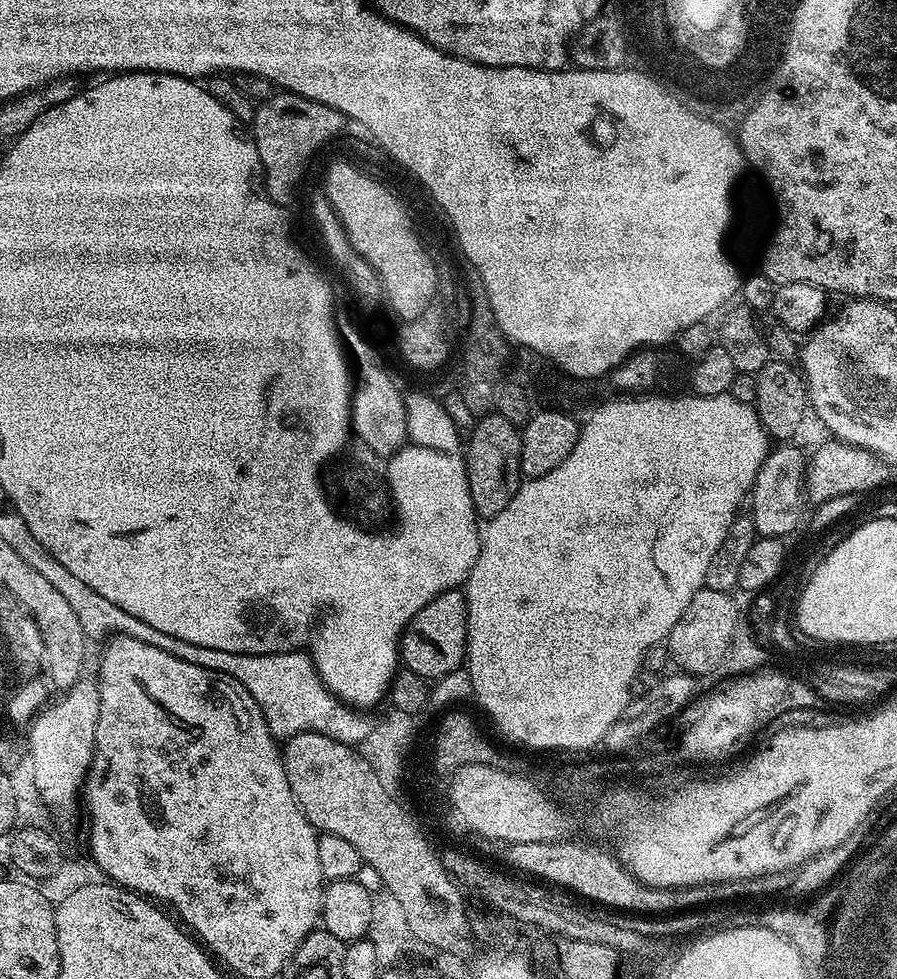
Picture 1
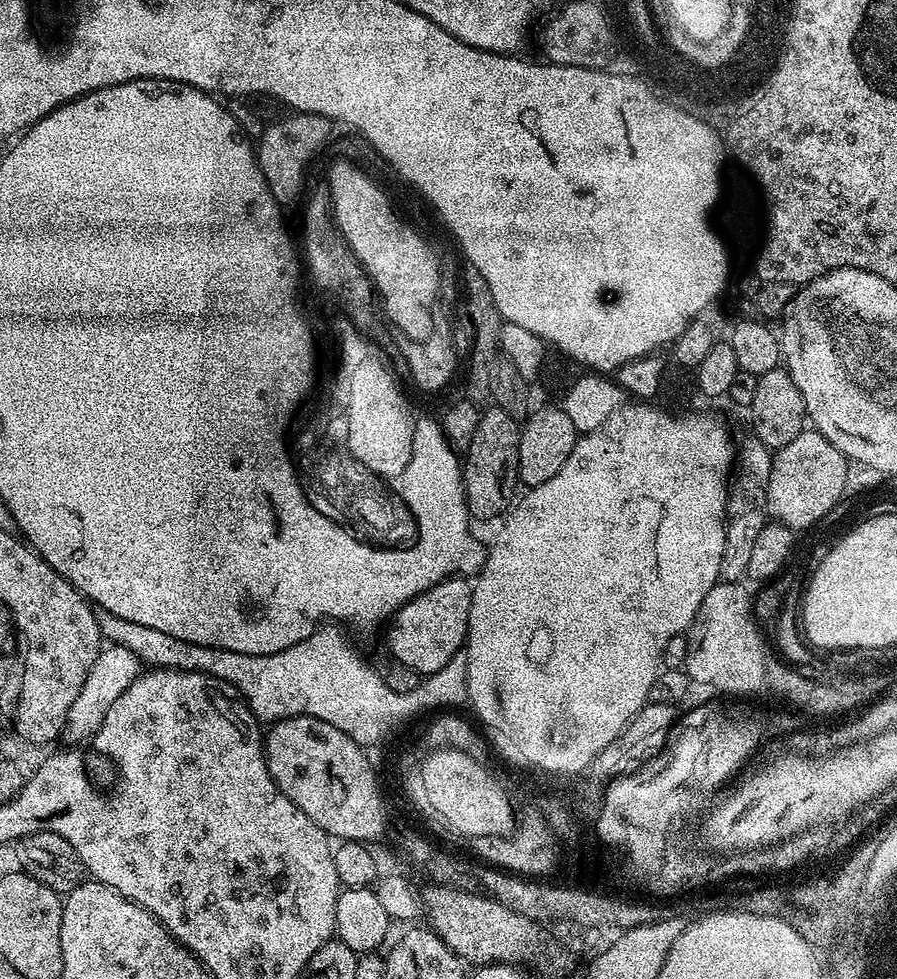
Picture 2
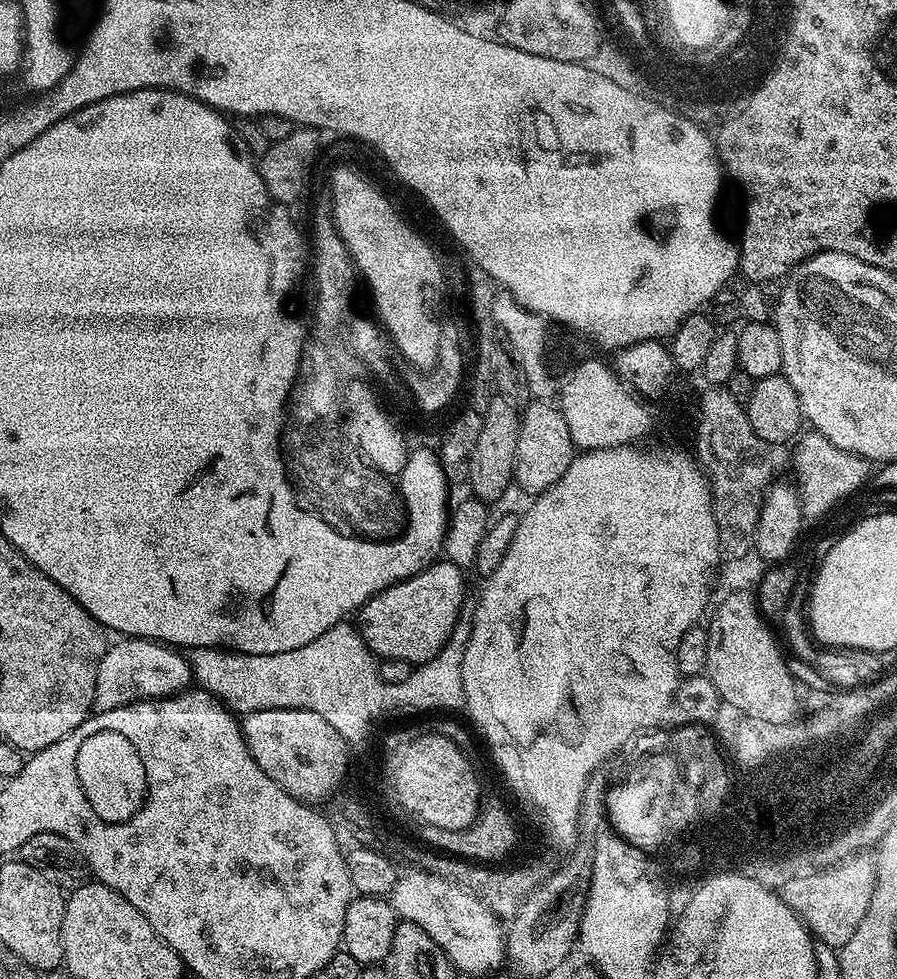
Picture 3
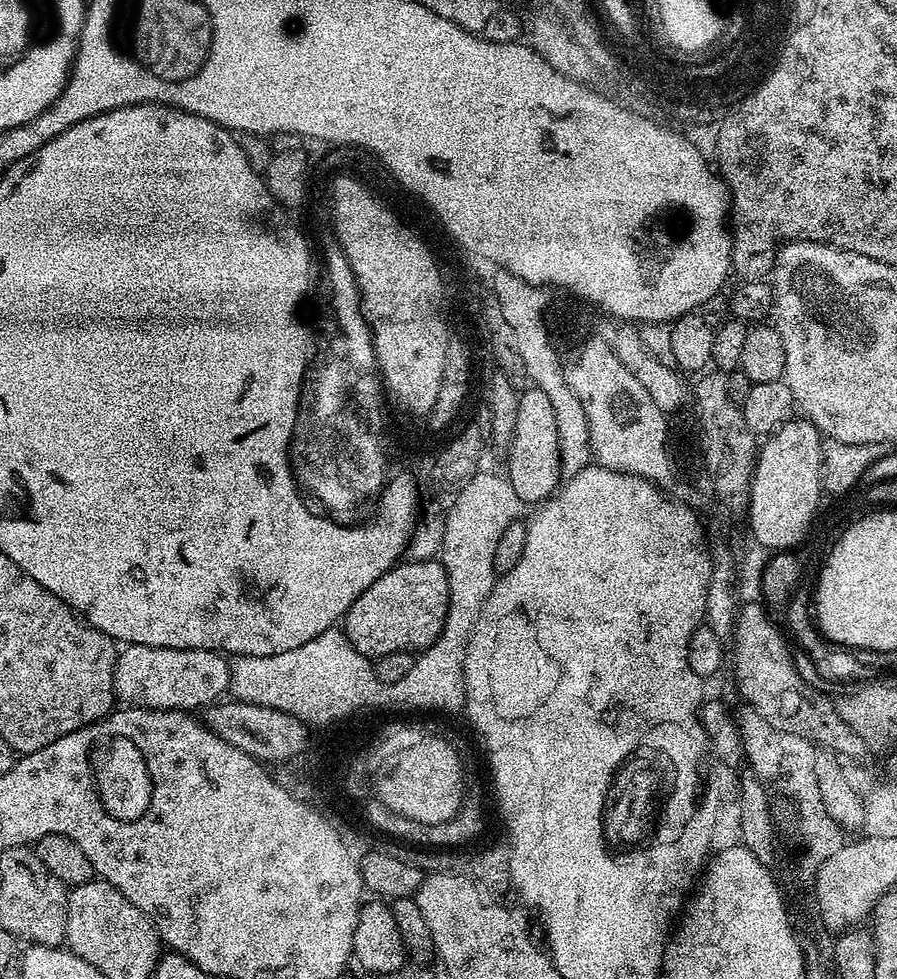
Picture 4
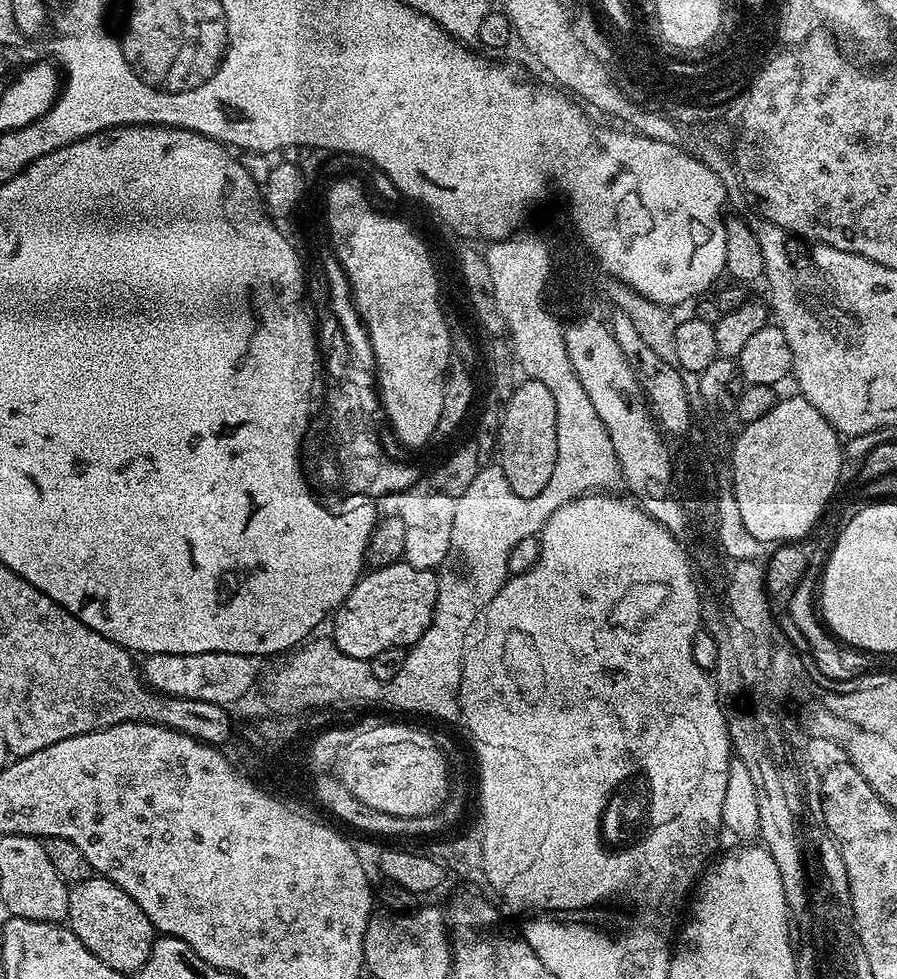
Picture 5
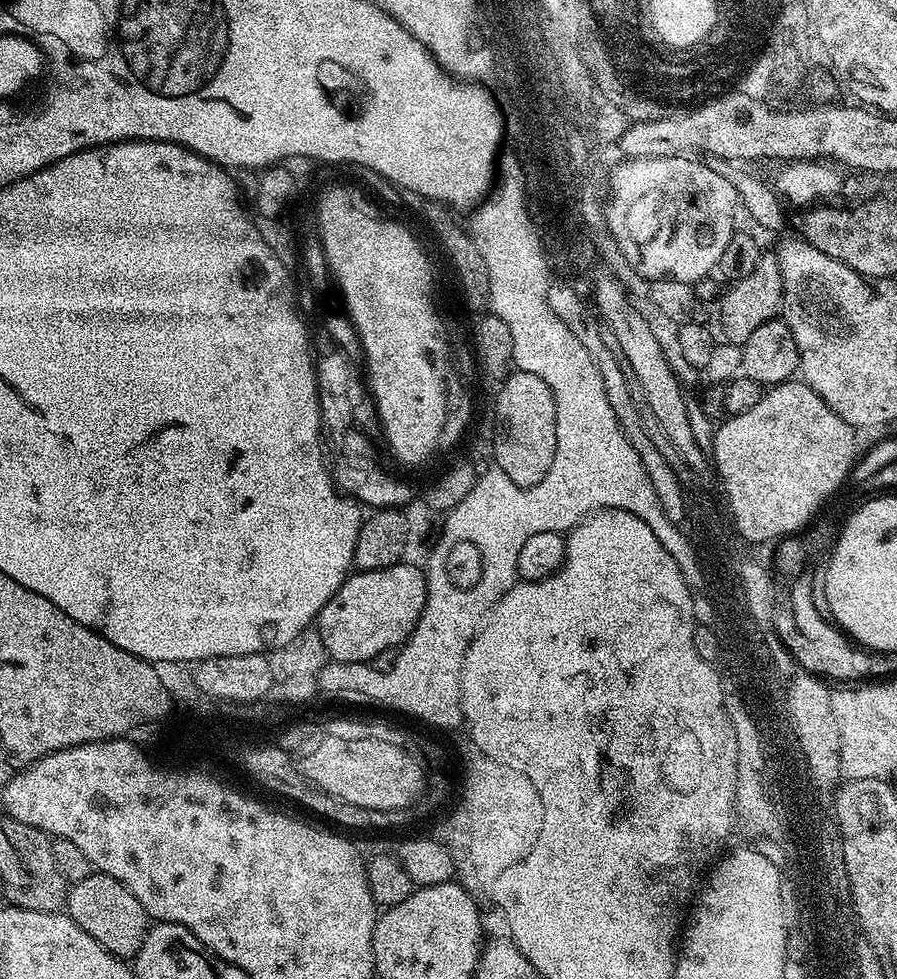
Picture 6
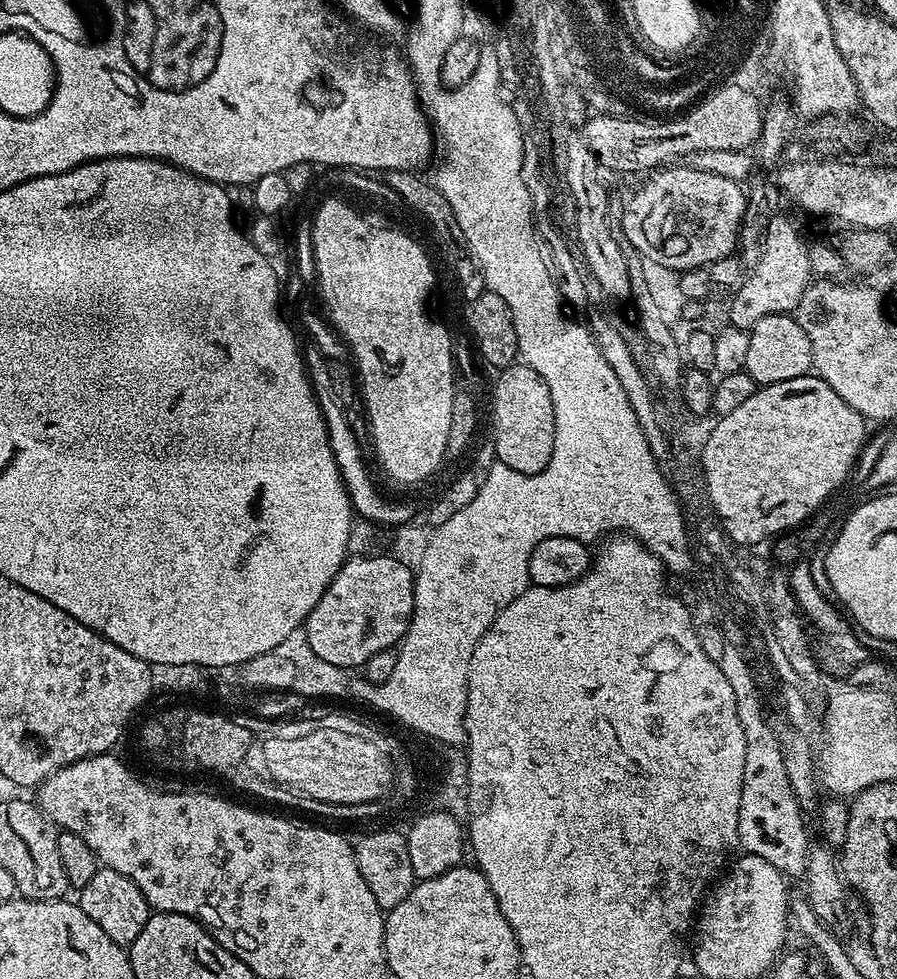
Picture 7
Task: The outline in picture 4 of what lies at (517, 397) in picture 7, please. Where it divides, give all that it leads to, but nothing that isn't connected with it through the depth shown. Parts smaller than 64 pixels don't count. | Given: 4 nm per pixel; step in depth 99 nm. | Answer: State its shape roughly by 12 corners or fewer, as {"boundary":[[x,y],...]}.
{"boundary":[[519,393],[506,475],[521,505],[560,487],[560,435],[550,398]]}

